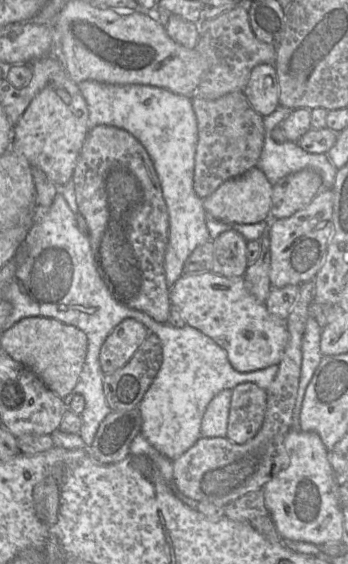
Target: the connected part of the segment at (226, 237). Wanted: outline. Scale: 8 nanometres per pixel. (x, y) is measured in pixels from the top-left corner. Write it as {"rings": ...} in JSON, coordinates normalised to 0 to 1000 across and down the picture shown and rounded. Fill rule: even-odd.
{"rings":[[[664,406],[606,427],[615,436],[609,482],[658,493],[698,491],[713,473],[710,426]]]}

